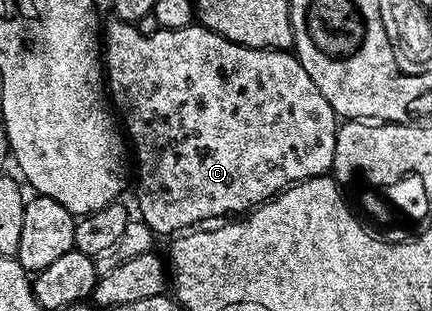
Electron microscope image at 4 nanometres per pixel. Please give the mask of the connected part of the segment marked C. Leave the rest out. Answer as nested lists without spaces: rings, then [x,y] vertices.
[[[111,20],[111,23],[109,23],[109,24],[108,24],[108,26],[107,26],[107,23],[106,23],[106,26],[105,26],[105,33],[104,33],[104,34],[103,34],[103,35],[102,35],[102,38],[101,38],[101,50],[102,50],[102,53],[103,53],[103,54],[104,54],[104,55],[105,55],[105,85],[106,85],[106,87],[107,87],[107,89],[108,89],[108,91],[109,91],[109,98],[110,98],[110,101],[111,101],[111,102],[112,102],[112,103],[113,103],[113,106],[114,106],[114,109],[115,109],[115,110],[116,110],[116,111],[117,111],[117,114],[118,114],[118,117],[119,117],[119,118],[120,118],[120,119],[121,119],[121,122],[122,122],[122,125],[123,125],[123,126],[124,126],[124,127],[125,127],[125,134],[126,134],[126,137],[127,137],[127,138],[128,138],[128,139],[129,139],[129,142],[130,142],[130,145],[131,145],[131,146],[132,146],[132,147],[133,147],[133,158],[134,158],[134,161],[135,161],[135,158],[136,158],[136,160],[137,160],[137,161],[139,161],[139,214],[138,214],[138,217],[139,217],[139,218],[140,218],[140,219],[141,219],[141,221],[143,221],[143,223],[145,223],[145,224],[146,224],[146,225],[147,225],[147,226],[148,226],[148,228],[150,228],[150,229],[151,229],[151,233],[152,233],[152,235],[155,235],[155,236],[159,236],[159,234],[171,234],[171,235],[170,235],[170,236],[175,236],[175,235],[178,235],[178,234],[179,234],[179,233],[180,233],[180,232],[187,232],[187,231],[190,231],[190,230],[191,230],[191,229],[192,229],[192,228],[195,228],[195,227],[198,227],[198,226],[199,226],[199,225],[200,225],[200,224],[207,224],[207,223],[210,223],[210,222],[207,222],[207,221],[209,221],[209,220],[210,220],[210,218],[219,218],[219,219],[215,219],[215,220],[223,220],[223,219],[226,219],[226,218],[227,218],[227,217],[228,217],[228,216],[243,216],[243,215],[246,215],[246,214],[247,214],[247,213],[248,213],[248,212],[250,212],[250,211],[252,211],[252,210],[254,210],[254,209],[255,209],[255,207],[257,207],[257,206],[261,206],[261,205],[263,205],[263,203],[265,203],[265,202],[270,202],[270,201],[271,201],[271,199],[272,199],[272,198],[274,198],[274,197],[275,197],[275,195],[276,195],[276,194],[278,194],[278,193],[280,193],[280,192],[282,192],[282,191],[284,191],[284,190],[286,190],[286,189],[287,189],[287,187],[289,187],[289,186],[293,186],[293,185],[295,185],[295,183],[296,183],[296,182],[304,182],[304,181],[305,181],[305,179],[307,179],[307,178],[317,178],[317,177],[320,177],[320,176],[323,176],[323,175],[326,175],[326,174],[327,174],[327,173],[328,173],[328,171],[330,171],[330,170],[331,170],[331,165],[332,165],[332,164],[333,164],[333,156],[334,156],[334,155],[335,155],[335,131],[336,131],[336,129],[337,129],[337,115],[336,115],[336,112],[335,112],[335,109],[334,109],[334,108],[332,108],[332,106],[331,106],[331,105],[330,105],[330,104],[329,104],[329,100],[325,100],[325,96],[321,96],[321,91],[319,91],[319,89],[317,89],[317,84],[313,84],[313,80],[309,80],[309,72],[305,72],[305,68],[301,68],[301,64],[300,64],[300,63],[299,63],[299,60],[298,60],[298,58],[296,58],[296,57],[295,57],[295,55],[294,55],[294,53],[291,53],[291,52],[284,52],[284,51],[281,51],[281,50],[254,50],[254,49],[253,49],[253,48],[249,48],[249,47],[248,47],[248,46],[242,46],[242,45],[241,45],[241,44],[237,44],[237,43],[236,43],[236,42],[231,42],[231,41],[229,41],[229,39],[228,39],[228,38],[223,38],[223,37],[221,37],[221,36],[220,36],[220,35],[219,35],[219,34],[215,34],[215,33],[213,33],[213,32],[212,32],[212,31],[211,31],[211,30],[207,30],[207,29],[206,29],[206,28],[204,28],[204,26],[201,26],[201,25],[198,25],[198,24],[192,24],[192,25],[189,25],[189,26],[186,26],[186,27],[185,27],[185,28],[181,28],[181,29],[180,29],[180,30],[165,30],[165,29],[162,29],[162,28],[160,28],[160,30],[158,30],[158,31],[157,31],[157,32],[153,32],[153,36],[141,36],[141,32],[137,32],[137,28],[136,28],[136,27],[135,27],[135,25],[133,25],[133,24],[132,24],[132,23],[129,23],[129,22],[120,22],[120,21],[118,21],[118,20]]]

